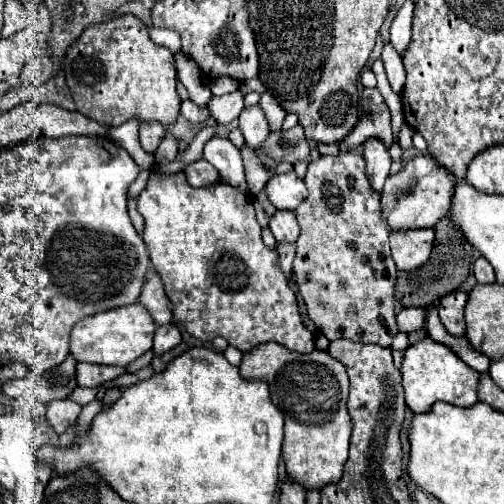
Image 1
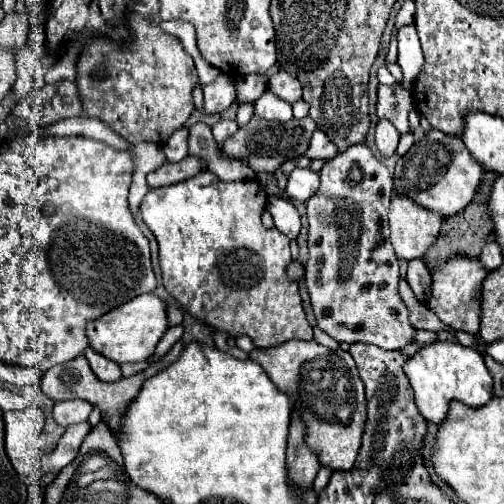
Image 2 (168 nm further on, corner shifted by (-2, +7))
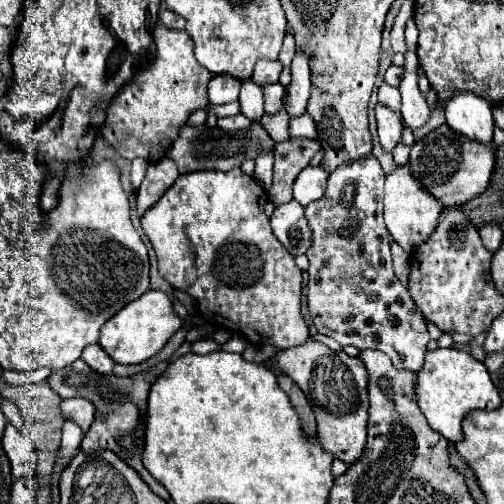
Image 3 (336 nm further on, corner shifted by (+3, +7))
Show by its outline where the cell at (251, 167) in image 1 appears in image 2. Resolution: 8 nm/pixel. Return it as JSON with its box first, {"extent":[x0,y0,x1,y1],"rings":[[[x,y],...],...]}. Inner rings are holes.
{"extent":[221,119,315,175],"rings":[[[251,119],[245,127],[239,127],[235,137],[229,137],[221,151],[229,157],[241,159],[245,165],[249,165],[255,175],[259,173],[275,173],[275,169],[289,159],[295,159],[299,155],[307,153],[307,145],[311,141],[311,133],[315,131],[315,123],[305,119],[291,119],[285,123],[277,121],[263,121],[263,119]]]}

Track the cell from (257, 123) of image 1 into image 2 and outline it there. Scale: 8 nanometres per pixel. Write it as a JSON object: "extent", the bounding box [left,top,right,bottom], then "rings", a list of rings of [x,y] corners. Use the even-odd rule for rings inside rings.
{"extent":[253,91,293,121],"rings":[[[271,91],[263,93],[259,101],[253,103],[253,117],[267,119],[267,121],[289,121],[293,119],[291,105],[279,97],[275,97]]]}

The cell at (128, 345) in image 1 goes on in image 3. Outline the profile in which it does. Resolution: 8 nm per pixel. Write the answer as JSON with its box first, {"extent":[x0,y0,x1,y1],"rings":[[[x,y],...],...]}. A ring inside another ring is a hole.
{"extent":[100,289,182,365],"rings":[[[150,289],[142,297],[138,297],[138,301],[132,301],[110,321],[106,321],[100,331],[100,345],[116,363],[136,365],[154,357],[180,327],[182,319],[174,313],[170,297],[164,291]]]}

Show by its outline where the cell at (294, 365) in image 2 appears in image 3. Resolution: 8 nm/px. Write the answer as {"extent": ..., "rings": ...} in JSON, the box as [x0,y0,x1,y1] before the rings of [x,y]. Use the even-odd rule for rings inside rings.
{"extent":[272,341,368,463],"rings":[[[306,341],[304,345],[298,347],[290,347],[286,351],[280,351],[272,363],[276,365],[276,369],[280,369],[282,373],[286,373],[310,399],[312,409],[316,413],[316,423],[318,423],[318,441],[322,443],[322,447],[332,453],[336,459],[344,461],[344,463],[356,463],[362,455],[362,449],[366,445],[366,433],[368,433],[368,373],[366,367],[362,365],[362,361],[358,357],[350,357],[344,351],[332,351],[322,343],[316,341]]]}

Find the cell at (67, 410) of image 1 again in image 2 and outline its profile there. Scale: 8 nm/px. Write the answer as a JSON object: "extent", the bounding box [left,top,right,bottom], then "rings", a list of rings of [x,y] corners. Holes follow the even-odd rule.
{"extent":[53,399,91,427],"rings":[[[81,399],[57,401],[55,407],[53,407],[53,417],[63,427],[87,421],[89,413],[91,413],[91,405],[87,401],[81,401]]]}

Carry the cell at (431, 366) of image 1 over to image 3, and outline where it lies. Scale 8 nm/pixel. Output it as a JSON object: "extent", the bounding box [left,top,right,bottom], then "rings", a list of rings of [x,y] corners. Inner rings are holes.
{"extent":[416,349,502,443],"rings":[[[436,349],[426,353],[424,369],[416,375],[416,393],[418,393],[418,405],[428,421],[428,425],[438,431],[444,439],[450,443],[458,443],[462,433],[462,419],[474,411],[474,409],[498,409],[502,405],[500,393],[494,387],[484,363],[474,359],[466,351],[458,349]]]}

